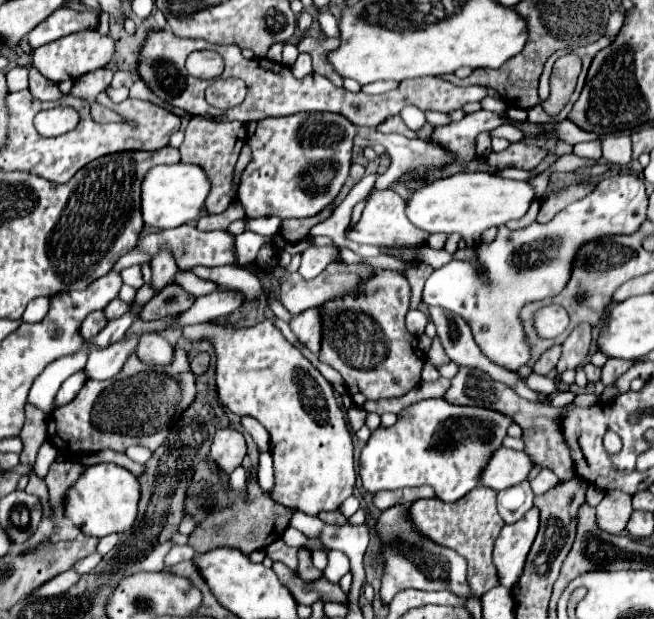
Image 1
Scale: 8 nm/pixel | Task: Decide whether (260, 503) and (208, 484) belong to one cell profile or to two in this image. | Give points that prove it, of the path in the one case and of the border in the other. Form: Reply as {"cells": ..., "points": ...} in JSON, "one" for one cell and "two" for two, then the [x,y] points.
{"cells":"one","points":[[221,498]]}

